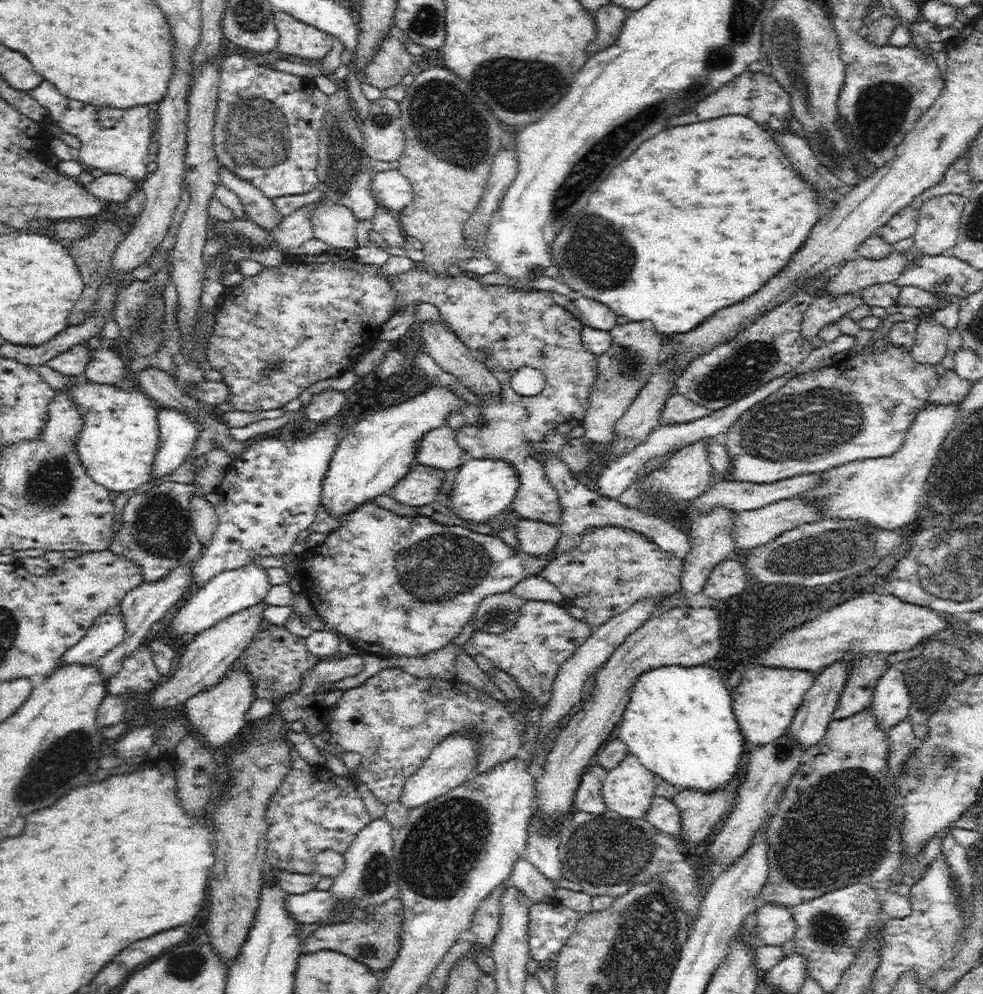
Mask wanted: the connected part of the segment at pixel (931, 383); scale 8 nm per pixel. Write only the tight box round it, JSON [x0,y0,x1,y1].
[725,342,939,484]

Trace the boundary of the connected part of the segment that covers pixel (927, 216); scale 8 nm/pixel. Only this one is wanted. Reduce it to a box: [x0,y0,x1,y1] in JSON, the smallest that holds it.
[912,194,967,256]

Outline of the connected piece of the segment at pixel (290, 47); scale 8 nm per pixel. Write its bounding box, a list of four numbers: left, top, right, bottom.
[274,11,333,60]

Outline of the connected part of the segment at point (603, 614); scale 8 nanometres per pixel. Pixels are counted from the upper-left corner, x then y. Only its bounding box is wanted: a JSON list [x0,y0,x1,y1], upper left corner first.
[538,525,684,629]

